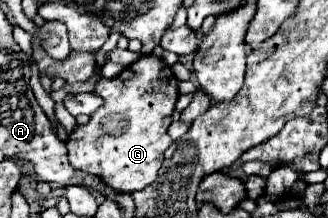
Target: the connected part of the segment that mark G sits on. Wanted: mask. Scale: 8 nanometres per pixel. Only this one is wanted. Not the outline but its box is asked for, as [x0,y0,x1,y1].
[66,56,178,192]

